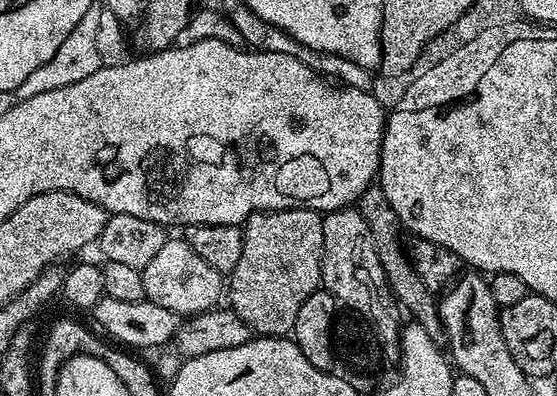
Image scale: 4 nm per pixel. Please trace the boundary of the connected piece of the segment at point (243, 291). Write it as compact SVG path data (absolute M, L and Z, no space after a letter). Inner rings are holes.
M304 208L263 210L245 219L243 223L243 252L239 255L239 264L235 264L235 268L227 276L227 306L228 309L234 310L252 328L254 335L271 338L292 335L295 316L299 316L299 308L303 308L303 300L307 300L307 296L314 294L321 286L321 249L323 248L323 224L321 219L322 215L318 211Z

